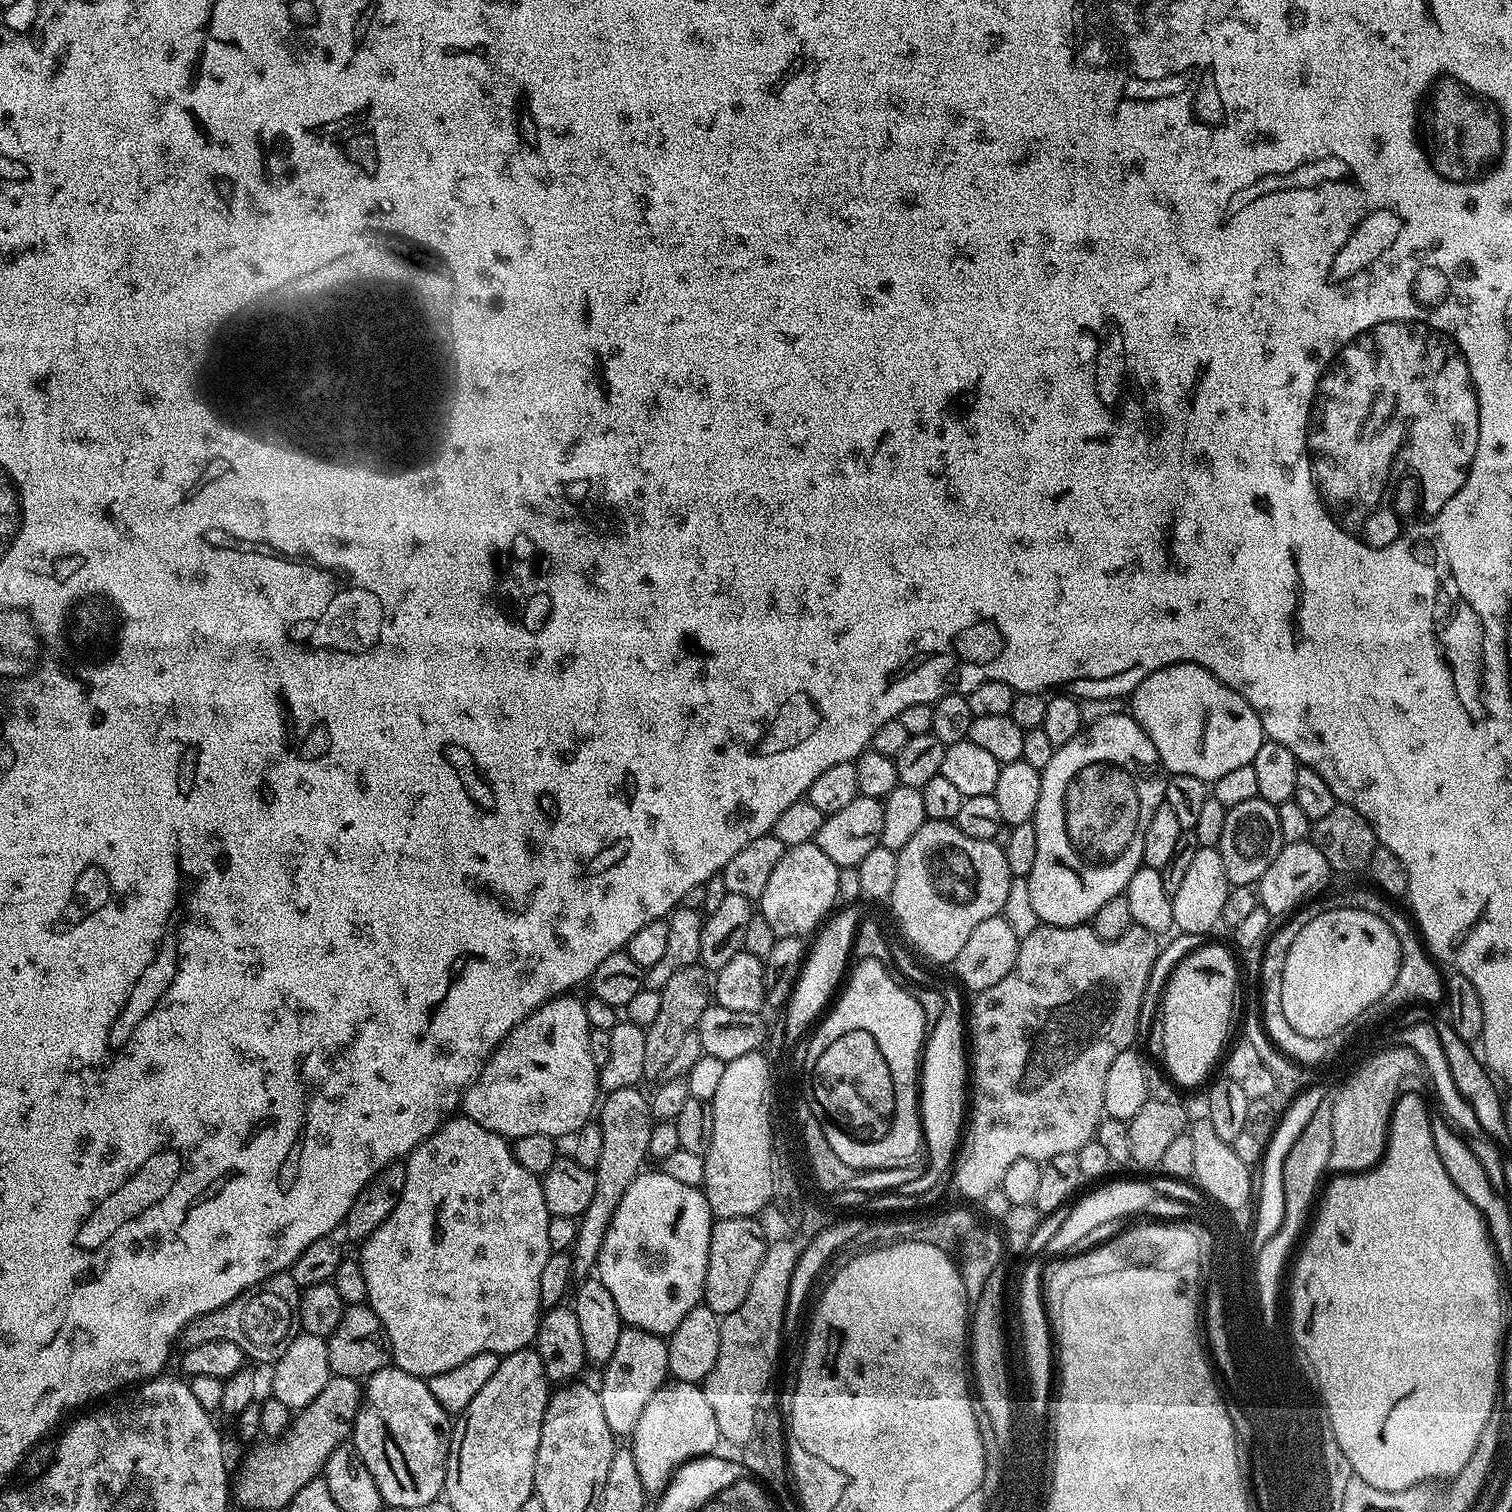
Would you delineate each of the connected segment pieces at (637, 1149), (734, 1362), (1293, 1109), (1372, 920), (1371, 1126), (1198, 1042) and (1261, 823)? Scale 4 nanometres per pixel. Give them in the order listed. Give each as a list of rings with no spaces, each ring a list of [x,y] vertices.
[[[623,1087],[607,1093],[599,1101],[602,1158],[598,1158],[598,1166],[594,1169],[594,1198],[590,1198],[590,1206],[586,1206],[586,1210],[578,1218],[576,1240],[570,1249],[573,1277],[588,1278],[593,1275],[602,1242],[606,1238],[606,1230],[610,1230],[610,1222],[614,1218],[614,1210],[618,1210],[618,1202],[622,1202],[622,1194],[626,1194],[630,1182],[634,1182],[634,1178],[645,1167],[644,1160],[649,1159],[648,1147],[654,1123],[652,1105],[649,1097],[643,1096],[640,1091],[639,1087]]]
[[[795,1240],[771,1241],[764,1249],[762,1266],[758,1266],[742,1306],[730,1310],[720,1321],[718,1362],[714,1362],[714,1370],[702,1381],[702,1387],[718,1421],[721,1441],[743,1446],[758,1432],[755,1419],[762,1411],[764,1391],[772,1375],[778,1372],[785,1338],[786,1298],[790,1298],[790,1278],[794,1278],[794,1266],[798,1266],[801,1251]]]
[[[1312,1086],[1305,1088],[1294,1099],[1287,1101],[1281,1118],[1276,1123],[1274,1134],[1268,1139],[1264,1149],[1264,1158],[1258,1165],[1258,1195],[1254,1200],[1256,1225],[1253,1223],[1250,1228],[1251,1241],[1254,1246],[1265,1243],[1274,1236],[1278,1226],[1282,1226],[1285,1211],[1285,1199],[1282,1190],[1283,1162],[1286,1161],[1286,1154],[1290,1154],[1290,1146],[1294,1146],[1298,1134],[1302,1134],[1302,1130],[1306,1130],[1306,1122],[1310,1122],[1310,1118],[1314,1118],[1314,1110],[1318,1110],[1318,1106],[1322,1106],[1323,1101],[1323,1089]]]
[[[1335,906],[1322,910],[1318,918],[1306,922],[1306,934],[1300,936],[1297,944],[1292,944],[1290,966],[1284,975],[1285,1013],[1292,1020],[1294,1030],[1333,1036],[1336,1027],[1342,1027],[1346,1018],[1357,1015],[1358,1010],[1366,1010],[1365,1004],[1371,1002],[1374,994],[1382,991],[1382,986],[1395,975],[1396,942],[1398,938],[1390,926],[1366,910]]]
[[[1390,1046],[1388,1055],[1372,1060],[1372,1064],[1368,1064],[1364,1068],[1364,1072],[1360,1072],[1360,1075],[1356,1076],[1351,1084],[1348,1084],[1348,1088],[1344,1088],[1344,1096],[1332,1101],[1334,1106],[1334,1146],[1330,1146],[1328,1166],[1333,1173],[1355,1174],[1357,1172],[1366,1172],[1380,1163],[1384,1149],[1388,1147],[1388,1125],[1392,1123],[1392,1107],[1396,1105],[1396,1098],[1402,1092],[1400,1083],[1407,1076],[1419,1073],[1421,1068],[1419,1058],[1415,1058],[1412,1060],[1412,1064],[1408,1064],[1408,1048],[1405,1052],[1396,1052]]]
[[[1208,944],[1205,948],[1196,948],[1189,956],[1184,956],[1177,962],[1176,969],[1169,974],[1168,985],[1164,988],[1162,1011],[1165,1024],[1165,1054],[1162,1064],[1167,1075],[1177,1085],[1185,1084],[1186,1087],[1192,1088],[1195,1084],[1202,1083],[1207,1078],[1208,1071],[1215,1066],[1216,1059],[1218,1064],[1225,1051],[1224,1039],[1227,1038],[1228,1027],[1232,1024],[1232,1003],[1235,1000],[1236,960],[1222,945]]]
[[[1259,796],[1228,809],[1226,826],[1222,826],[1222,838],[1218,845],[1222,854],[1222,866],[1226,866],[1229,885],[1255,885],[1266,874],[1266,866],[1274,862],[1285,845],[1282,826],[1278,826],[1278,807],[1261,800]]]

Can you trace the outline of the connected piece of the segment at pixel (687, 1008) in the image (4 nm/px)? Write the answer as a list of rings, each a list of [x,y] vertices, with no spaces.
[[[698,966],[683,968],[666,982],[664,988],[659,989],[660,1005],[658,1006],[658,1015],[654,1022],[650,1022],[644,1028],[646,1034],[646,1066],[644,1067],[644,1080],[659,1081],[664,1076],[666,1066],[670,1066],[670,1061],[674,1059],[674,1054],[678,1050],[682,1038],[693,1031],[699,1022],[702,1011],[710,1003],[710,992],[706,990],[704,980],[705,971]]]

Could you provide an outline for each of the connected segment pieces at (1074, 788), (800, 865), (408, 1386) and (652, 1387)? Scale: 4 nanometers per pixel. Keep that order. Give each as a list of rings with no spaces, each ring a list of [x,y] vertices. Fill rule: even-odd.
[[[1130,714],[1107,716],[1098,722],[1087,725],[1073,740],[1066,742],[1056,750],[1054,758],[1050,758],[1050,766],[1046,766],[1042,773],[1042,794],[1038,794],[1038,806],[1034,823],[1038,834],[1038,855],[1034,858],[1034,870],[1026,877],[1030,903],[1034,906],[1034,913],[1040,924],[1053,924],[1054,926],[1074,926],[1075,924],[1087,925],[1092,916],[1110,902],[1110,898],[1121,895],[1128,887],[1130,878],[1144,863],[1142,858],[1142,838],[1146,838],[1146,826],[1150,826],[1150,818],[1154,818],[1154,810],[1164,803],[1164,781],[1166,773],[1158,758],[1158,750],[1154,750],[1154,742],[1138,726],[1138,722]]]
[[[816,843],[794,846],[785,851],[782,862],[774,866],[770,879],[766,881],[766,890],[762,890],[758,901],[758,912],[770,922],[770,930],[777,937],[798,936],[808,938],[824,924],[826,917],[837,907],[838,874],[840,867]]]
[[[395,1366],[383,1368],[367,1377],[362,1388],[360,1412],[352,1427],[350,1440],[362,1462],[366,1462],[366,1470],[370,1470],[370,1478],[374,1478],[374,1486],[378,1486],[389,1509],[415,1510],[418,1506],[435,1504],[441,1499],[448,1469],[452,1425],[450,1414],[438,1406],[434,1394],[430,1394],[427,1383],[421,1377],[406,1374]]]
[[[621,1327],[618,1334],[618,1346],[614,1354],[610,1354],[608,1363],[603,1365],[602,1372],[604,1372],[604,1377],[601,1378],[600,1384],[598,1383],[598,1391],[602,1398],[602,1411],[606,1414],[606,1423],[610,1426],[613,1436],[631,1437],[632,1432],[638,1426],[638,1420],[642,1418],[642,1412],[646,1410],[646,1404],[650,1402],[650,1398],[654,1398],[654,1394],[669,1379],[668,1345],[665,1337],[641,1328]]]

